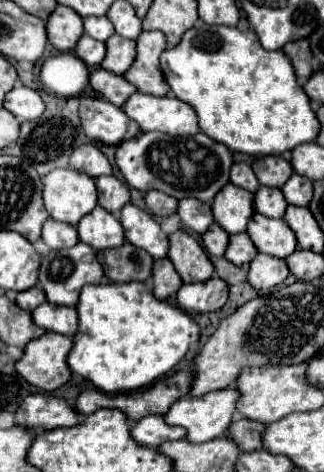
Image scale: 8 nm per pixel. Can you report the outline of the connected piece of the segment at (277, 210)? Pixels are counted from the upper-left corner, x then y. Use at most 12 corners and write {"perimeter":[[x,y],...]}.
{"perimeter":[[260,187],[254,207],[280,219],[288,207],[280,189]]}

